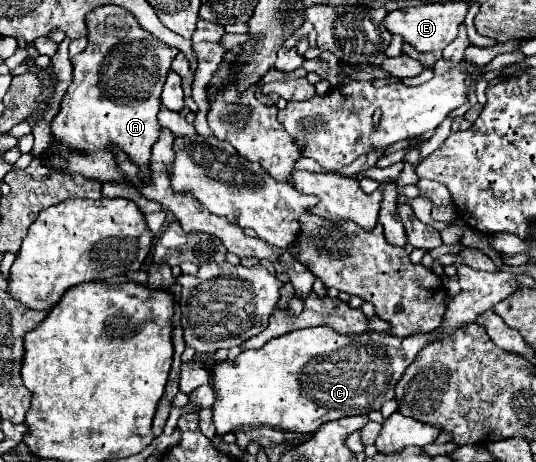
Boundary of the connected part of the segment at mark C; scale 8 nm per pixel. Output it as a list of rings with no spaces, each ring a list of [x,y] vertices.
[[[317,326],[283,334],[269,340],[263,348],[257,350],[243,350],[237,360],[215,362],[211,366],[213,392],[217,396],[213,404],[215,434],[225,436],[229,432],[253,428],[275,428],[281,432],[317,432],[317,428],[325,422],[379,410],[385,400],[391,400],[395,396],[393,388],[403,376],[405,368],[425,346],[435,342],[437,336],[439,334],[421,332],[415,336],[397,338],[371,330],[365,334],[341,336],[333,328]]]

